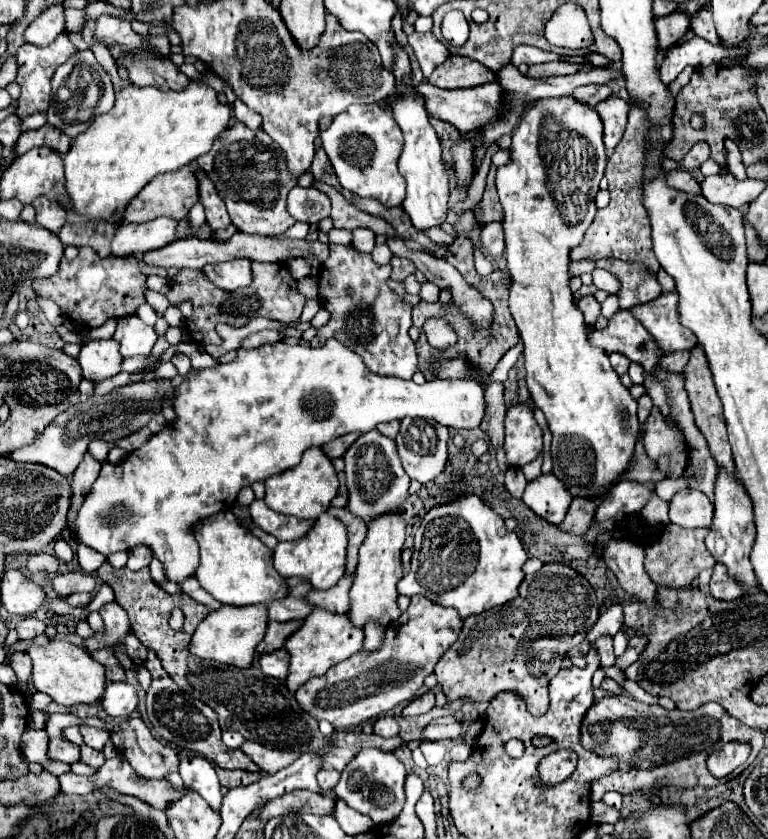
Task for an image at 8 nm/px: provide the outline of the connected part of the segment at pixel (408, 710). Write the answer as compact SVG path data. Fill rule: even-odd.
M425 692L423 696L415 698L411 704L407 704L403 708L403 716L419 716L429 712L435 706L435 694L433 692Z

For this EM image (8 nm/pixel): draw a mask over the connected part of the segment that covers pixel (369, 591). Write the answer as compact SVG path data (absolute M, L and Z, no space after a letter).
M403 514L397 516L383 516L369 524L367 538L359 548L359 564L355 572L355 580L351 586L351 610L349 620L355 628L363 628L367 622L377 622L379 626L389 626L399 618L397 608L397 582L403 578L401 568L401 550L405 542L405 522Z

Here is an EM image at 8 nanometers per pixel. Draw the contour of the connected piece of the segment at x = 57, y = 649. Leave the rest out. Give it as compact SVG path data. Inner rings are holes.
M53 638L47 646L29 646L25 652L33 660L31 670L33 688L37 692L49 694L53 702L61 706L73 706L73 704L91 704L101 698L101 692L105 688L105 672L101 664L97 664L83 648Z

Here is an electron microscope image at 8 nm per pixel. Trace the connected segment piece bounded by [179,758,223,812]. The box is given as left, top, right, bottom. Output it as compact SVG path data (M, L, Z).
M185 758L179 764L179 774L181 774L185 786L197 790L215 812L221 812L223 792L221 792L215 768L213 768L213 764L209 764L209 760Z

